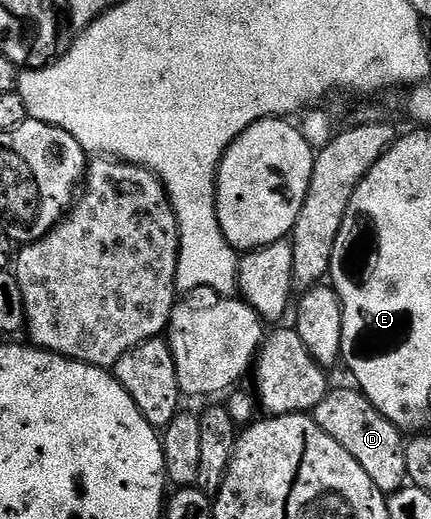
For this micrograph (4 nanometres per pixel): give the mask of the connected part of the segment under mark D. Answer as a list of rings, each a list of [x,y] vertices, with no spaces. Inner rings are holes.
[[[330,389],[322,402],[311,411],[311,417],[371,476],[375,488],[379,488],[386,496],[401,489],[407,482],[407,460],[405,459],[406,439],[395,424],[377,411],[371,400],[366,398],[360,389]],[[402,437],[402,438],[401,438]]]

